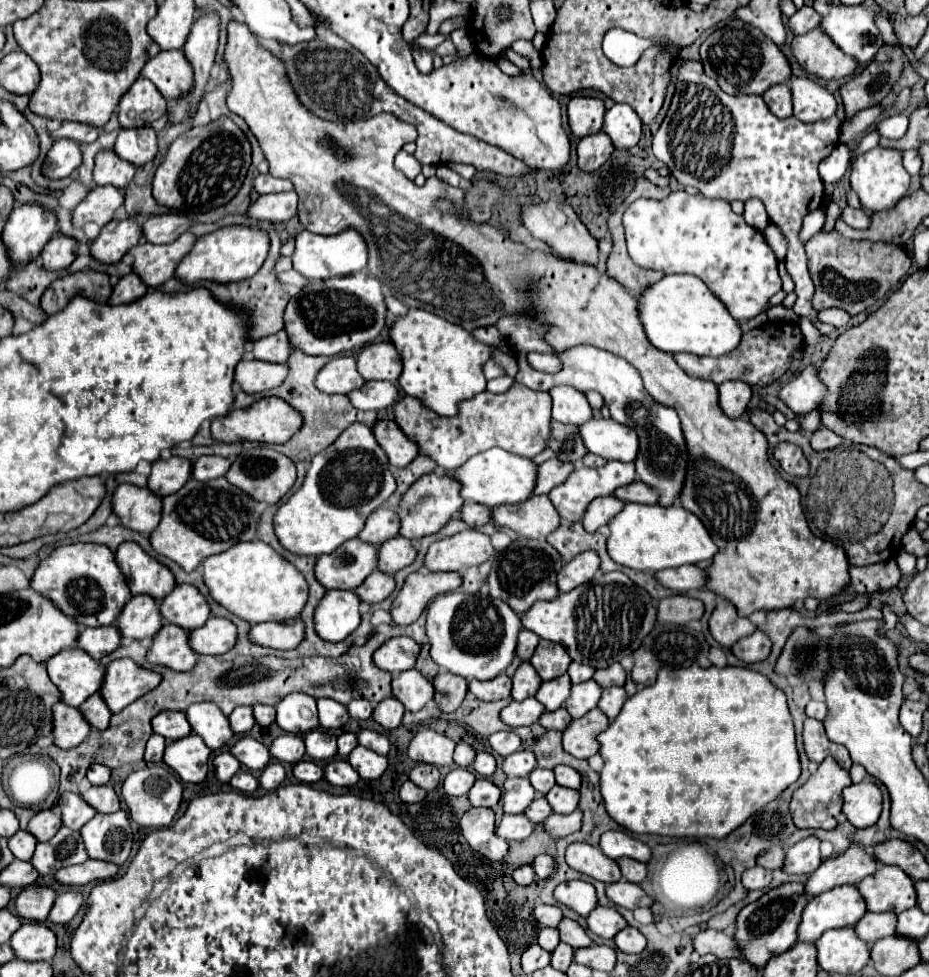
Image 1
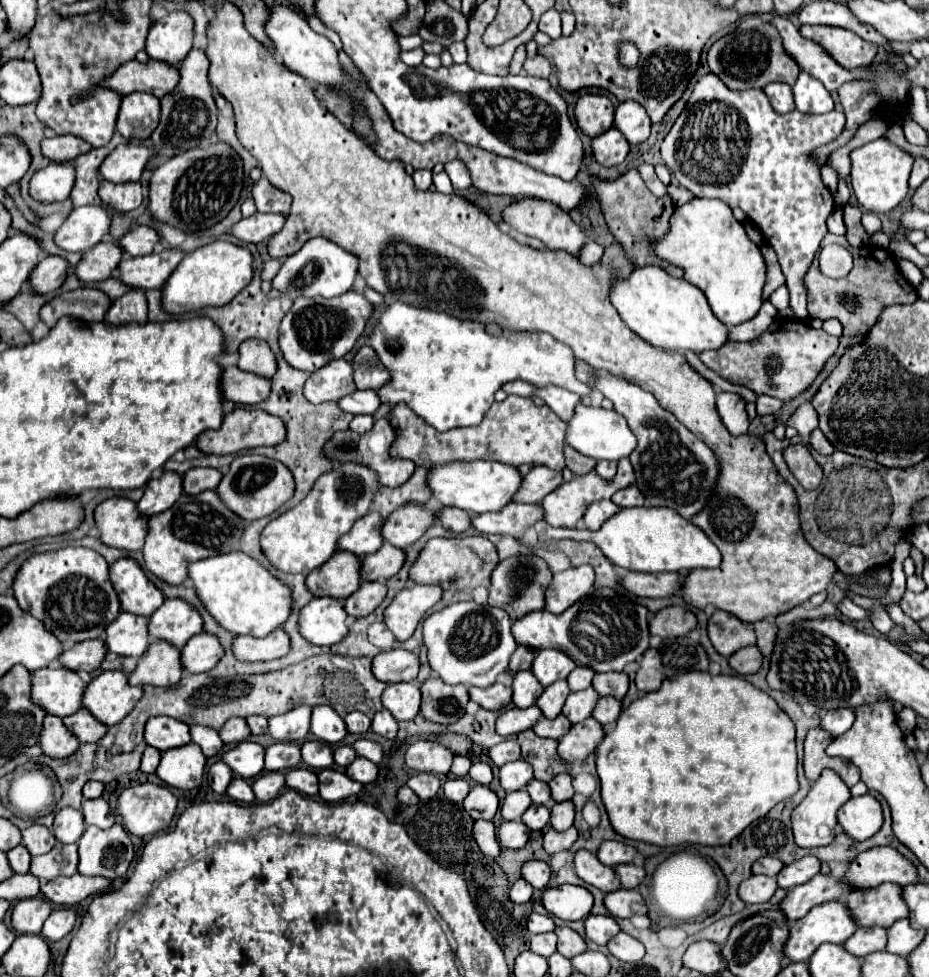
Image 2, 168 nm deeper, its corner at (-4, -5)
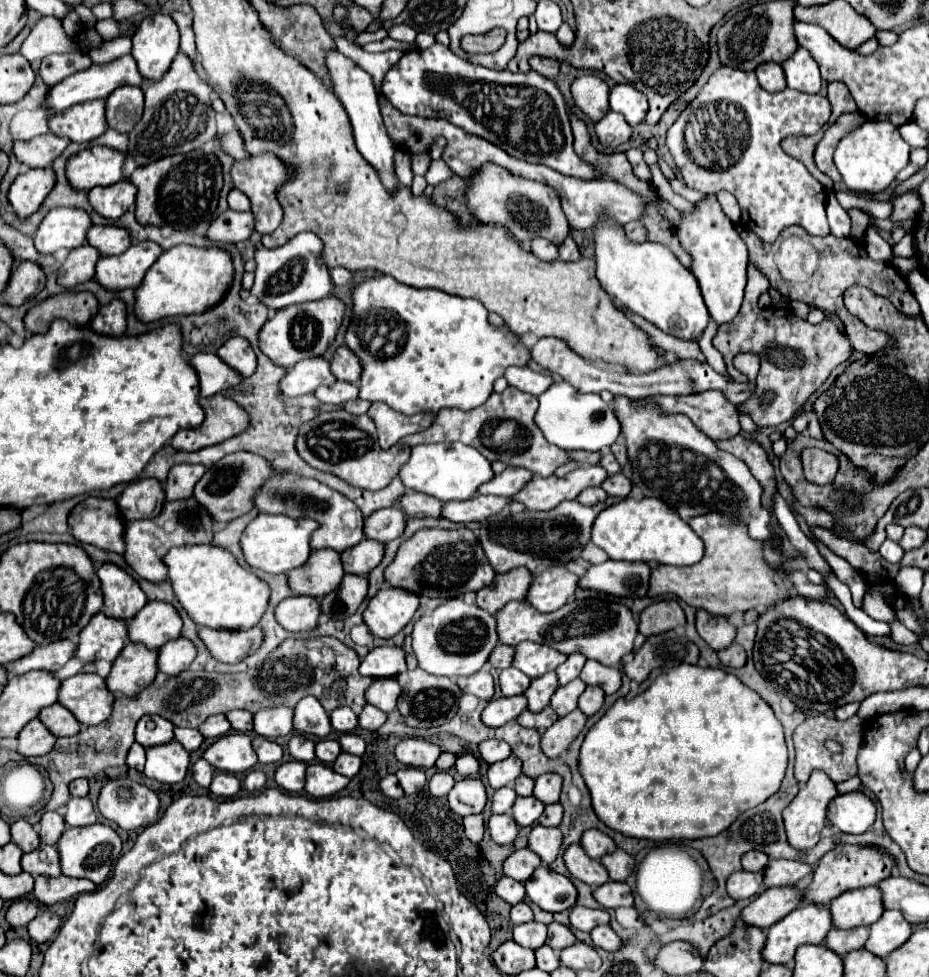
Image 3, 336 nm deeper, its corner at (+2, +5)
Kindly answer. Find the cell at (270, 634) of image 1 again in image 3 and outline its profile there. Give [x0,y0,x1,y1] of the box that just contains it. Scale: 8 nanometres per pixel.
[198,626,262,664]

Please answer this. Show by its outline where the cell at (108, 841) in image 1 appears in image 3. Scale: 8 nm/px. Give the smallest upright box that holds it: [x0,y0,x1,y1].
[58,824,122,886]

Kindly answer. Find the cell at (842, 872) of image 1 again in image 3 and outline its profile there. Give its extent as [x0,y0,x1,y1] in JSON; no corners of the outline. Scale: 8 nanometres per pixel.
[740,888,802,930]

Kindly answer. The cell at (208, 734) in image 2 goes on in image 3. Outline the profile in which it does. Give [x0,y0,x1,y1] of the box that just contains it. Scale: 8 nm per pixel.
[174,728,202,752]

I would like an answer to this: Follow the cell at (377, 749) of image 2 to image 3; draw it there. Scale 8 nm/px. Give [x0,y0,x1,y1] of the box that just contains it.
[338,734,366,756]

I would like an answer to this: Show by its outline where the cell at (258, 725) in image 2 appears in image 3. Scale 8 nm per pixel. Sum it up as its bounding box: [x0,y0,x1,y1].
[226,710,252,732]

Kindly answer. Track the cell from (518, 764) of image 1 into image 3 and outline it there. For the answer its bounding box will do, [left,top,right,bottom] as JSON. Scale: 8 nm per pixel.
[488,756,522,790]

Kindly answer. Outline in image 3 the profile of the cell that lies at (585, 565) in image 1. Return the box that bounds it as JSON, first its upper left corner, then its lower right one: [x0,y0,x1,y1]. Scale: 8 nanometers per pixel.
[526,566,576,612]

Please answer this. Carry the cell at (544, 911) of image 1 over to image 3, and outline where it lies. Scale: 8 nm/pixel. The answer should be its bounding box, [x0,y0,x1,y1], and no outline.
[512,902,534,924]

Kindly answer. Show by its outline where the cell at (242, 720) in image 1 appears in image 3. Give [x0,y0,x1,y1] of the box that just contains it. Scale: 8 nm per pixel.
[198,714,230,738]

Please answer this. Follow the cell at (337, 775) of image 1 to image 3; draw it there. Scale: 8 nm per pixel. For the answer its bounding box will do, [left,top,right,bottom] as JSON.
[306,764,350,798]

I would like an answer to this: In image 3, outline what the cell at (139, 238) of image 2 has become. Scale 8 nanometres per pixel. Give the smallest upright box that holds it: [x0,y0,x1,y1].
[86,226,130,256]

